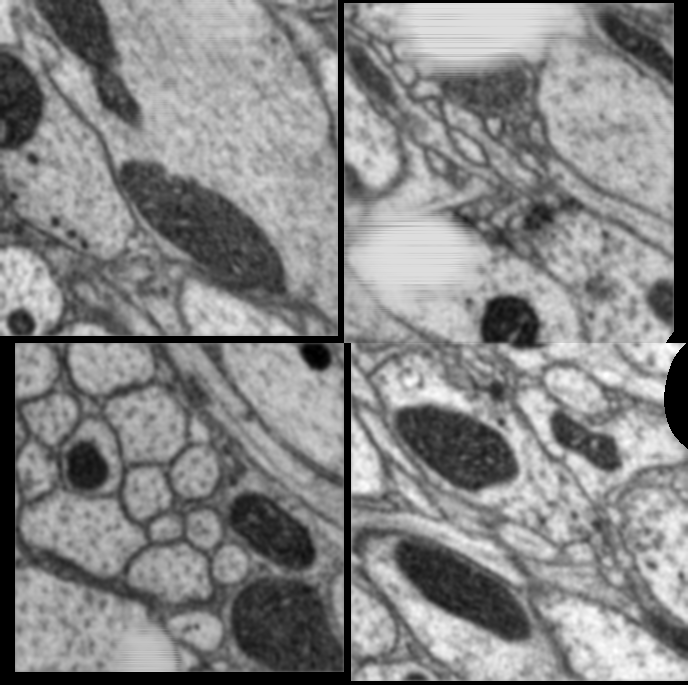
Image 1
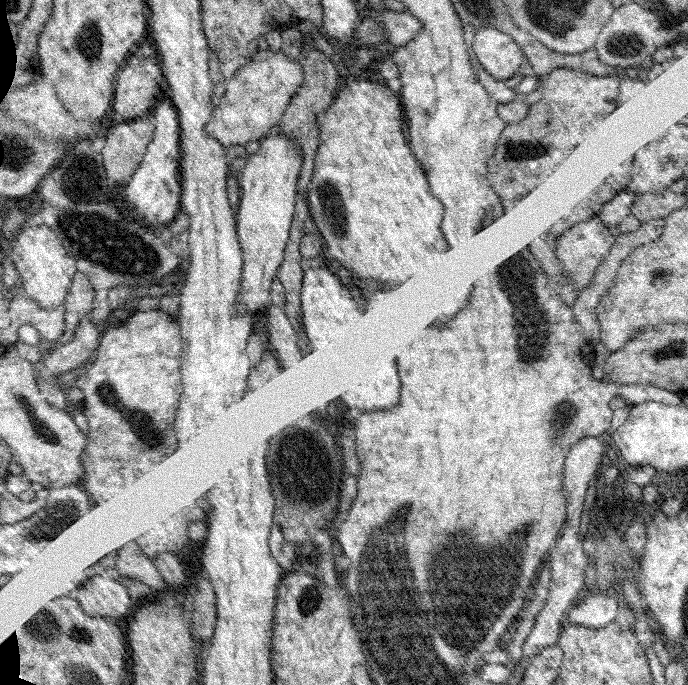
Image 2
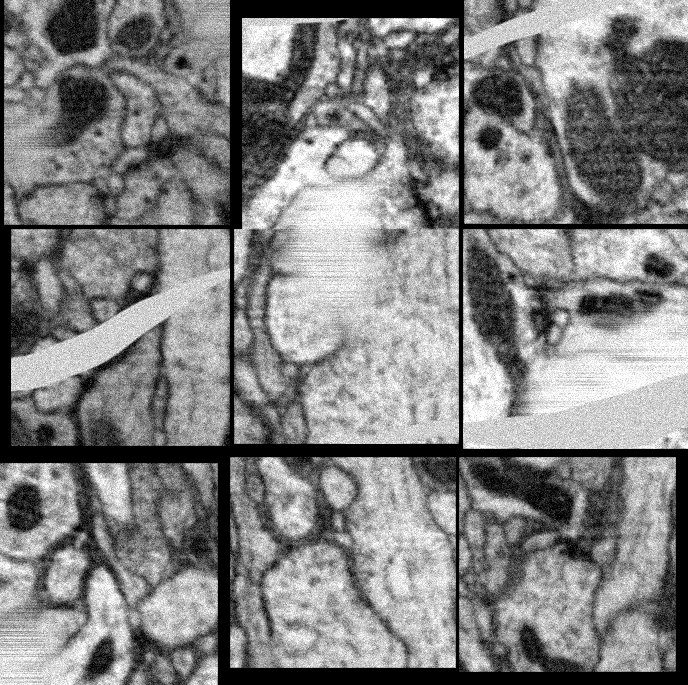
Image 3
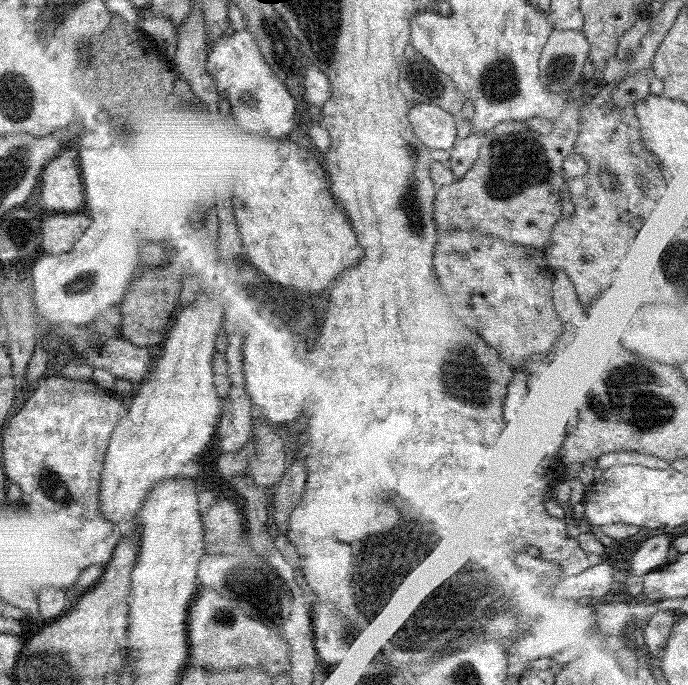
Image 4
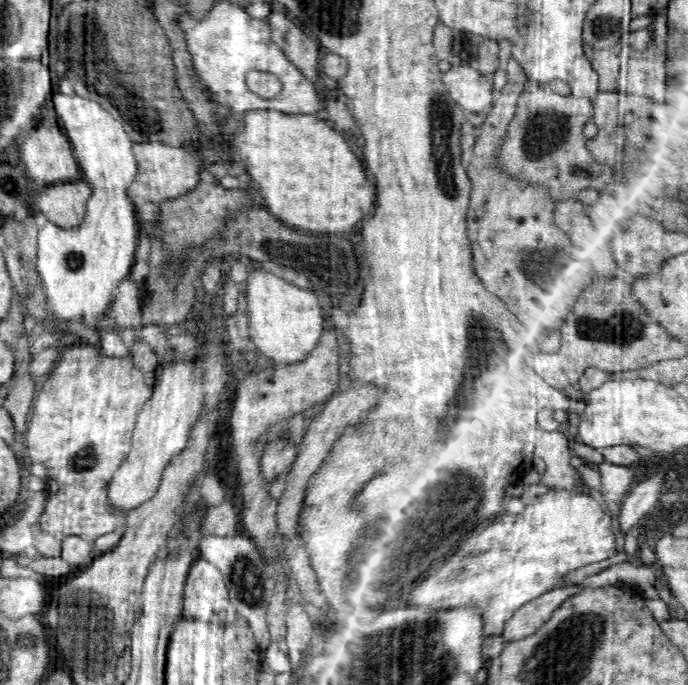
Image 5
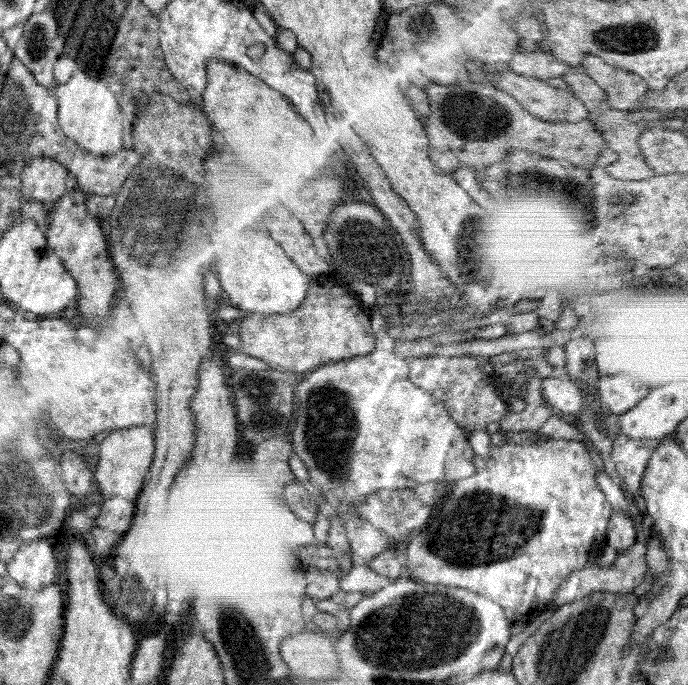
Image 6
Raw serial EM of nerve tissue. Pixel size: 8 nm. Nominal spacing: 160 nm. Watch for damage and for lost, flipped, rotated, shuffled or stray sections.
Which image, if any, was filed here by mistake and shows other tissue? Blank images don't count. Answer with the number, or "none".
1

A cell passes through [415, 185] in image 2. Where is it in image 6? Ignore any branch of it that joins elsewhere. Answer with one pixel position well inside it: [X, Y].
[267, 133]

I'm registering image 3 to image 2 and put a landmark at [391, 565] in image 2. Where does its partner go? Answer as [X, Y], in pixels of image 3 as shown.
[596, 106]

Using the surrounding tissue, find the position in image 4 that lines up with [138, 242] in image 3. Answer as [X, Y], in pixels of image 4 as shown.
[99, 541]

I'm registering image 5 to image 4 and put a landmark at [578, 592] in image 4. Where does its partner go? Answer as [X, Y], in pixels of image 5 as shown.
[592, 521]

